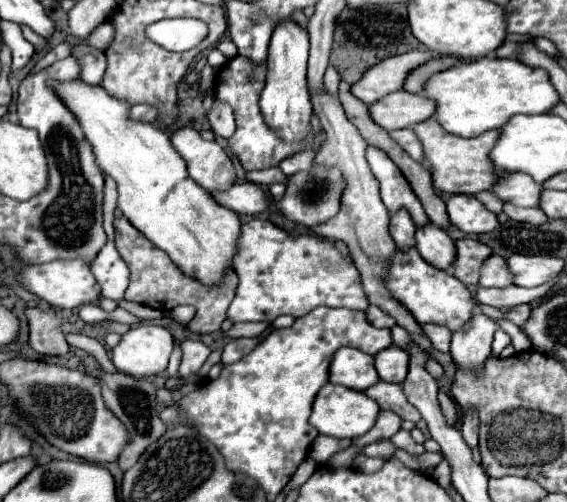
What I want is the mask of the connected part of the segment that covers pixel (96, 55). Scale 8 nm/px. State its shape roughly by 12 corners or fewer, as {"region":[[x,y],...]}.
{"region":[[74,34],[66,36],[72,56],[82,66],[80,78],[100,84],[106,70],[102,50]]}

